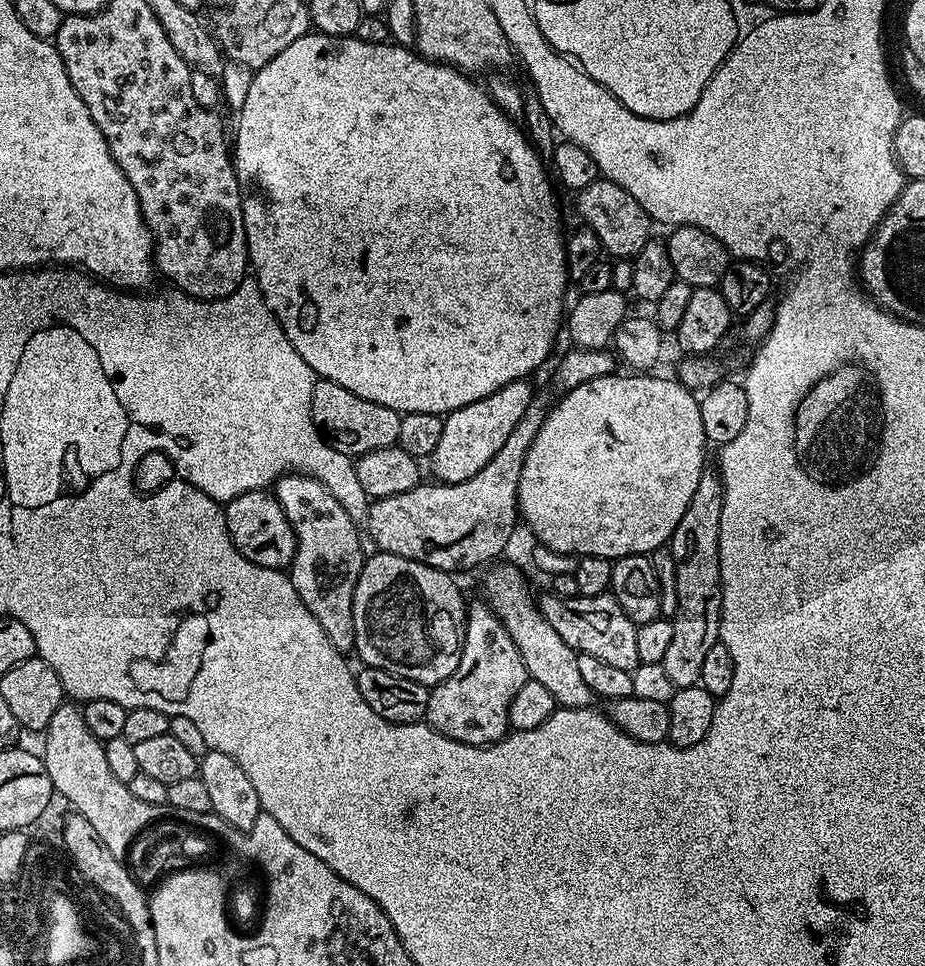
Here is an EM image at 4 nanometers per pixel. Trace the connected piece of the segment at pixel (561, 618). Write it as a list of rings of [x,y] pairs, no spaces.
[[[545,594],[539,597],[540,612],[554,626],[554,631],[561,636],[562,642],[577,653],[594,654],[594,658],[602,658],[602,662],[610,666],[618,666],[618,670],[635,672],[640,667],[638,658],[636,624],[626,618],[626,610],[618,606],[618,602],[610,594],[603,596],[571,596],[562,598]]]

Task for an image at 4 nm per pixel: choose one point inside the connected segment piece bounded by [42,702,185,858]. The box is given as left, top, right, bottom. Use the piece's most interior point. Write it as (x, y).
(75, 759)

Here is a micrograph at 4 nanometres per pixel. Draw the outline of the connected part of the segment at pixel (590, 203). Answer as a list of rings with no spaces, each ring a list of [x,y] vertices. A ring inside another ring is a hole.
[[[598,178],[590,182],[590,186],[575,193],[574,200],[581,218],[584,219],[581,221],[587,228],[594,230],[594,234],[598,234],[601,249],[609,257],[634,258],[653,235],[654,221],[646,214],[646,210],[642,210],[642,206],[638,206],[637,200],[626,194],[622,186],[614,186],[614,182]]]

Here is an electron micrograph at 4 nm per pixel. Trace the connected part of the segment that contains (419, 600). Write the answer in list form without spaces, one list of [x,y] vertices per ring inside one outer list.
[[[379,550],[373,553],[365,559],[362,574],[358,574],[358,586],[354,586],[355,655],[360,655],[367,667],[386,670],[419,684],[441,684],[454,674],[464,648],[466,599],[449,573],[398,554]]]

